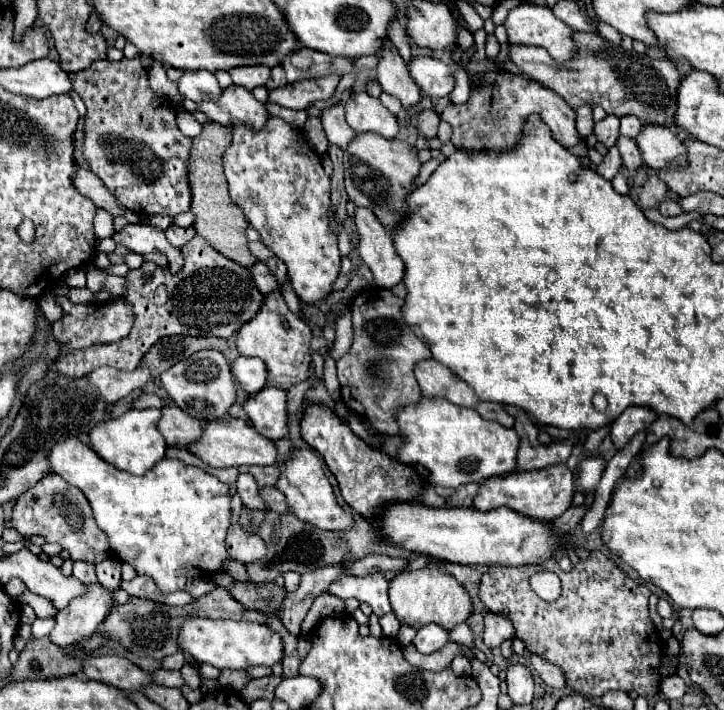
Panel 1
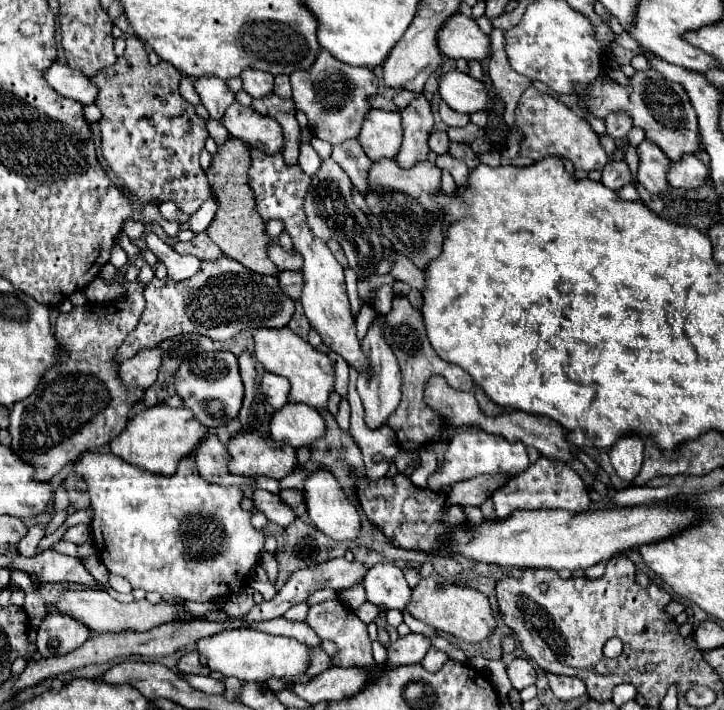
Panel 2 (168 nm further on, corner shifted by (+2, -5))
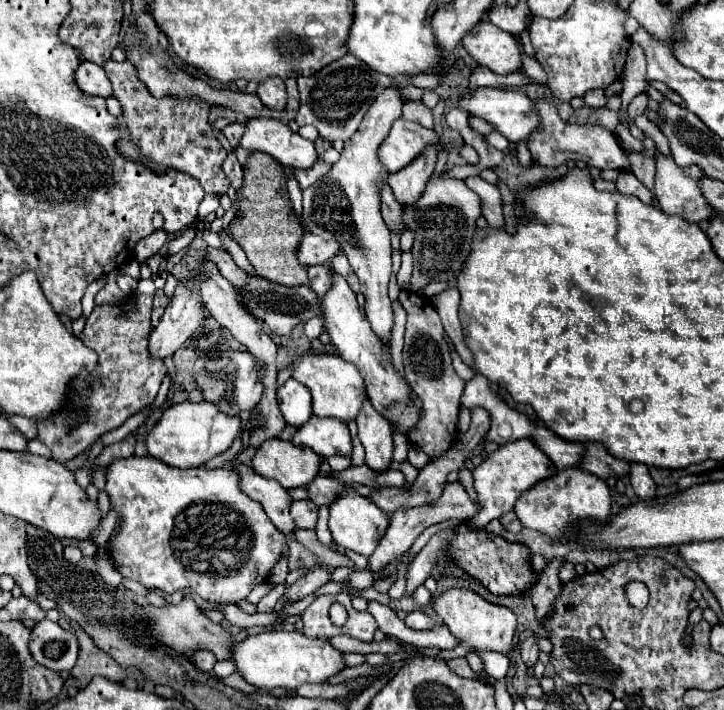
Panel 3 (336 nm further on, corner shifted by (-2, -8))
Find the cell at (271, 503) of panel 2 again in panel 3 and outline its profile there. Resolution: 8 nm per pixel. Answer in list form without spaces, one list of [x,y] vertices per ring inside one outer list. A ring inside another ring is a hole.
[[[295,500],[291,502],[291,518],[297,528],[315,528],[317,506],[311,500]]]

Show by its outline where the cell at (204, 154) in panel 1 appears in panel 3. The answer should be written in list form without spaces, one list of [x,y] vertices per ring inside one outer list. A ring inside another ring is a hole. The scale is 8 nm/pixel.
[[[249,152],[249,158],[243,166],[243,188],[237,190],[235,198],[237,198],[237,210],[241,210],[243,216],[235,216],[235,220],[231,222],[231,236],[243,248],[243,252],[247,254],[255,272],[259,276],[263,276],[271,282],[283,284],[283,286],[307,284],[307,268],[301,266],[295,258],[295,250],[301,240],[303,226],[299,224],[299,220],[293,214],[293,206],[291,206],[289,194],[287,194],[287,186],[285,186],[285,170],[279,166],[279,162],[277,162],[277,170],[275,170],[275,160],[269,154]]]

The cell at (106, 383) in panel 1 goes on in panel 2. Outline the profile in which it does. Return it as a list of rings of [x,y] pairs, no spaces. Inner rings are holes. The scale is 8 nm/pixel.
[[[145,347],[139,349],[131,359],[125,359],[121,363],[119,377],[127,385],[139,385],[139,387],[151,387],[157,379],[159,367],[161,367],[163,351],[159,347]]]

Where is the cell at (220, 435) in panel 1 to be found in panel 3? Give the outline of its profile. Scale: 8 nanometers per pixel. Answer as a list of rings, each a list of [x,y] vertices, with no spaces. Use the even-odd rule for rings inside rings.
[[[271,438],[257,448],[253,456],[253,470],[263,478],[277,480],[281,486],[307,486],[319,474],[321,456],[311,448],[299,448],[291,442]]]

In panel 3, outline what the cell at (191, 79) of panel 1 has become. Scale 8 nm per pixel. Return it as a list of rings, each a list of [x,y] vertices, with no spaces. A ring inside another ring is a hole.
[[[237,122],[235,124],[227,124],[221,132],[231,142],[233,148],[239,148],[239,138],[243,136],[243,126],[241,124],[237,124]]]

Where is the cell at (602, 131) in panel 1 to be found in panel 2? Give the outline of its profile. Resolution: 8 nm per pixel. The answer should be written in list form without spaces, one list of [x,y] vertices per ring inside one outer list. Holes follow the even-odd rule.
[[[611,113],[611,115],[605,117],[605,123],[607,123],[607,135],[611,135],[617,141],[627,137],[629,129],[633,127],[631,117],[625,115],[625,113]]]

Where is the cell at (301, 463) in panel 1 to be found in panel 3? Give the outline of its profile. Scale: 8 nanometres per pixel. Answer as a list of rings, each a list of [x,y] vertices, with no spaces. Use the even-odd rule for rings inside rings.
[[[343,488],[343,492],[329,506],[329,530],[335,544],[347,550],[353,550],[357,554],[369,556],[379,544],[379,540],[383,538],[387,526],[389,526],[389,516],[381,508],[377,508],[373,502],[369,502],[365,496],[361,496],[359,492],[351,488]]]

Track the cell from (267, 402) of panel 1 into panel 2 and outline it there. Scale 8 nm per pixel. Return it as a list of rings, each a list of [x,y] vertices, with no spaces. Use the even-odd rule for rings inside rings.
[[[287,403],[283,411],[277,411],[271,419],[271,437],[277,443],[293,445],[295,449],[311,445],[325,435],[325,419],[315,407],[301,403]]]

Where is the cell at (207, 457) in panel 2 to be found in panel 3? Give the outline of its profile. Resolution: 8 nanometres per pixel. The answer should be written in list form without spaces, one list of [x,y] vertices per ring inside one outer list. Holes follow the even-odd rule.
[[[235,464],[233,470],[239,474],[239,488],[245,490],[247,496],[251,496],[253,500],[261,502],[267,516],[271,518],[271,522],[283,532],[289,534],[293,532],[295,524],[289,516],[289,504],[291,498],[287,494],[287,490],[275,482],[275,480],[267,480],[259,474],[255,474],[249,466],[245,464]]]

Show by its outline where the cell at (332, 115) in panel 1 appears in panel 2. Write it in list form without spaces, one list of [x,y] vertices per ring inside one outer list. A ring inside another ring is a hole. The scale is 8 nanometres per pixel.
[[[349,139],[347,143],[335,145],[333,155],[331,155],[351,177],[355,189],[361,195],[367,195],[369,183],[367,183],[367,173],[371,169],[371,159],[365,155],[363,147],[359,145],[357,139]]]

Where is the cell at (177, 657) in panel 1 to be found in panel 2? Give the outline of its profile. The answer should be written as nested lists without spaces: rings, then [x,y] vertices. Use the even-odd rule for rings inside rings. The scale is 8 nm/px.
[[[193,651],[193,653],[185,653],[181,659],[179,659],[179,669],[183,673],[197,673],[197,675],[209,675],[209,667],[207,665],[201,665],[199,663],[199,653]]]

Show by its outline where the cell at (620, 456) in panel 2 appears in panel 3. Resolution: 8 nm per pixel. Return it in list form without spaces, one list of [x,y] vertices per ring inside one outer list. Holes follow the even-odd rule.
[[[631,462],[631,470],[629,470],[629,480],[631,480],[631,486],[635,490],[635,494],[639,498],[653,498],[655,496],[655,482],[653,478],[649,476],[649,468],[645,464],[639,464],[639,462]]]

